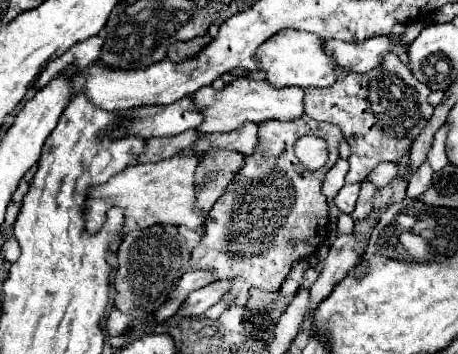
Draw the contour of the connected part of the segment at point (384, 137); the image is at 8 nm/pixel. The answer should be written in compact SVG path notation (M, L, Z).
M385 53L385 61L369 73L353 73L337 67L337 81L331 87L305 89L305 113L317 121L333 123L341 129L351 147L349 173L345 183L361 183L381 161L397 161L427 125L433 107L427 101L429 87L421 85L409 67L395 53Z

